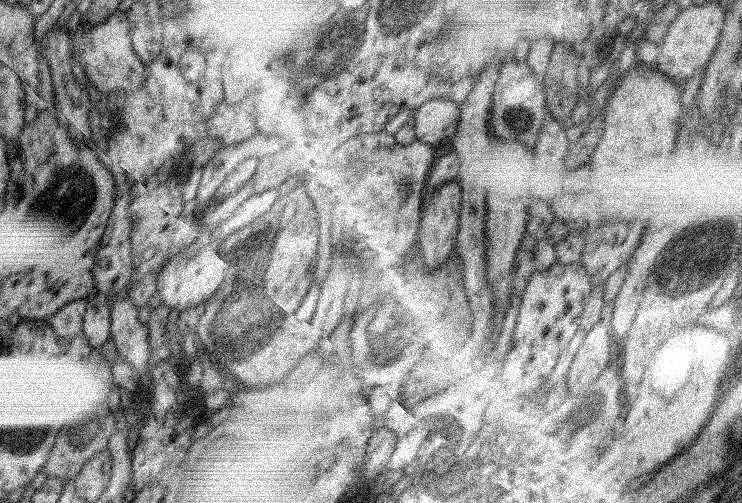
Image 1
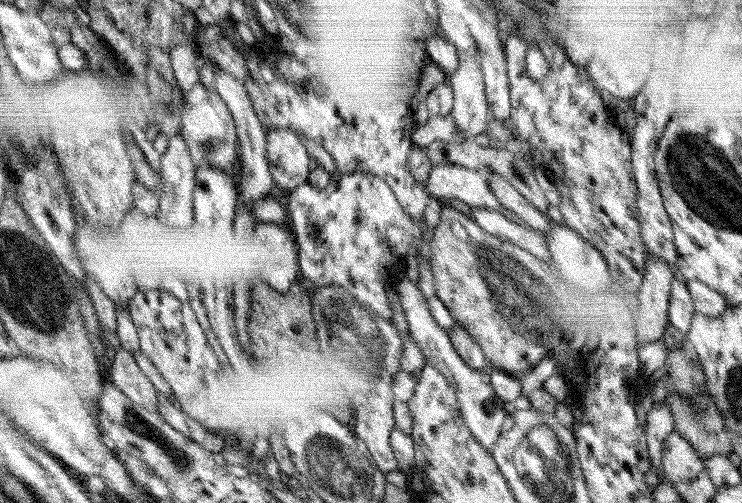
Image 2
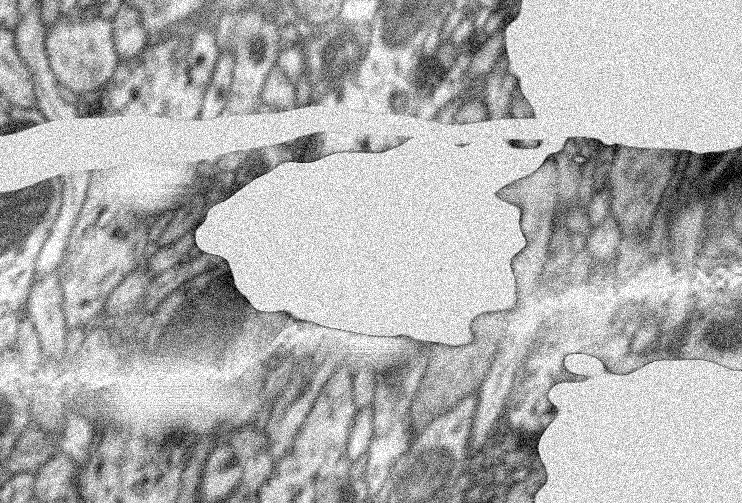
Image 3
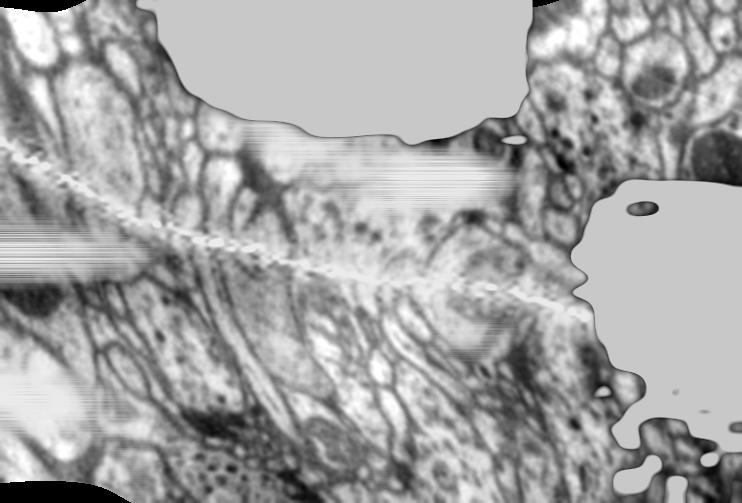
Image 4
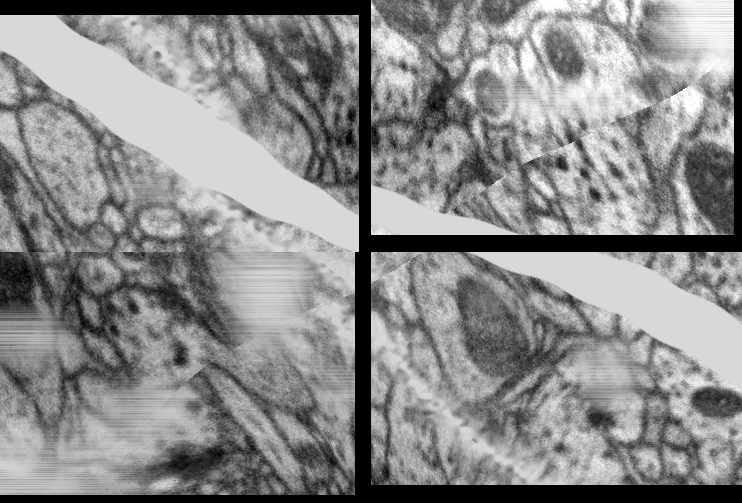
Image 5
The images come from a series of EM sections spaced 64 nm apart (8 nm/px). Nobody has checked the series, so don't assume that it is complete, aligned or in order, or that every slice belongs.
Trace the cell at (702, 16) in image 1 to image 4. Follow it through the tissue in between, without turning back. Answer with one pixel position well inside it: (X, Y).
(34, 38)

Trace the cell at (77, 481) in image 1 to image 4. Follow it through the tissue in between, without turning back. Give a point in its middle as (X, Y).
(658, 443)

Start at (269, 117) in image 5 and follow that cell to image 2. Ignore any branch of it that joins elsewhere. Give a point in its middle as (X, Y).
(288, 163)

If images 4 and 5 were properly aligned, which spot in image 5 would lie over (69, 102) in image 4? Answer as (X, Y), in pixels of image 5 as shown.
(34, 133)

